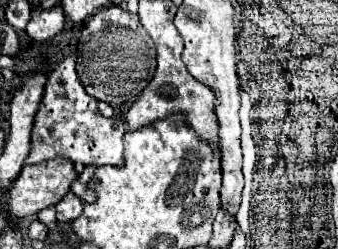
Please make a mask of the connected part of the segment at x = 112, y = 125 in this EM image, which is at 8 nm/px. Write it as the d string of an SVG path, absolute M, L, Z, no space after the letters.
M65 57L49 75L41 107L31 133L31 153L27 163L41 163L53 157L67 157L85 165L123 165L123 119L105 119L97 111L97 99L89 97L77 77L75 57Z

